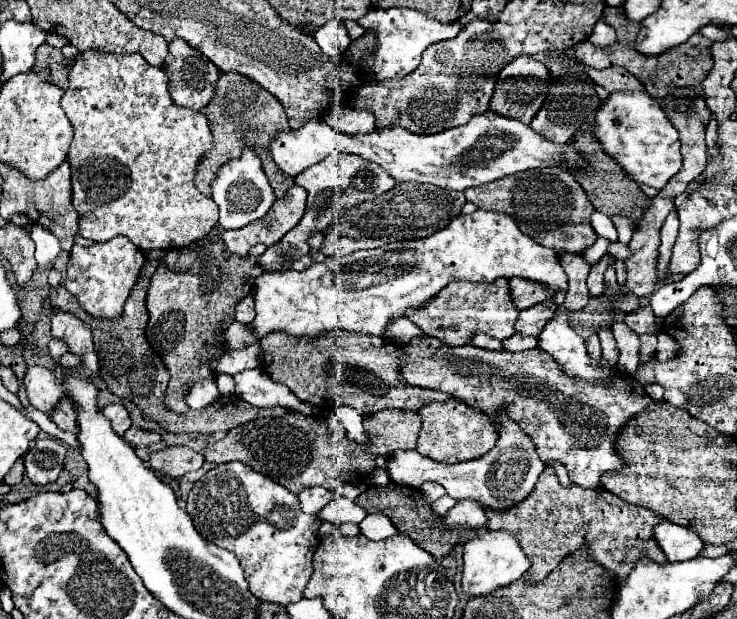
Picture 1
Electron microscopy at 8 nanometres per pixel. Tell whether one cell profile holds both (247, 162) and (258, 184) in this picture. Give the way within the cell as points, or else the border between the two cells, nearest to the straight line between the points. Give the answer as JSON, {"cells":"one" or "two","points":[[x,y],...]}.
{"cells":"one","points":[[252,173]]}

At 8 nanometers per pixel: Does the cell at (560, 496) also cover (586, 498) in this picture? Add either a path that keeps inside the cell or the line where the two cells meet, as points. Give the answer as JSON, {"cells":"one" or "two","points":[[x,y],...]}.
{"cells":"one","points":[[573,499]]}

